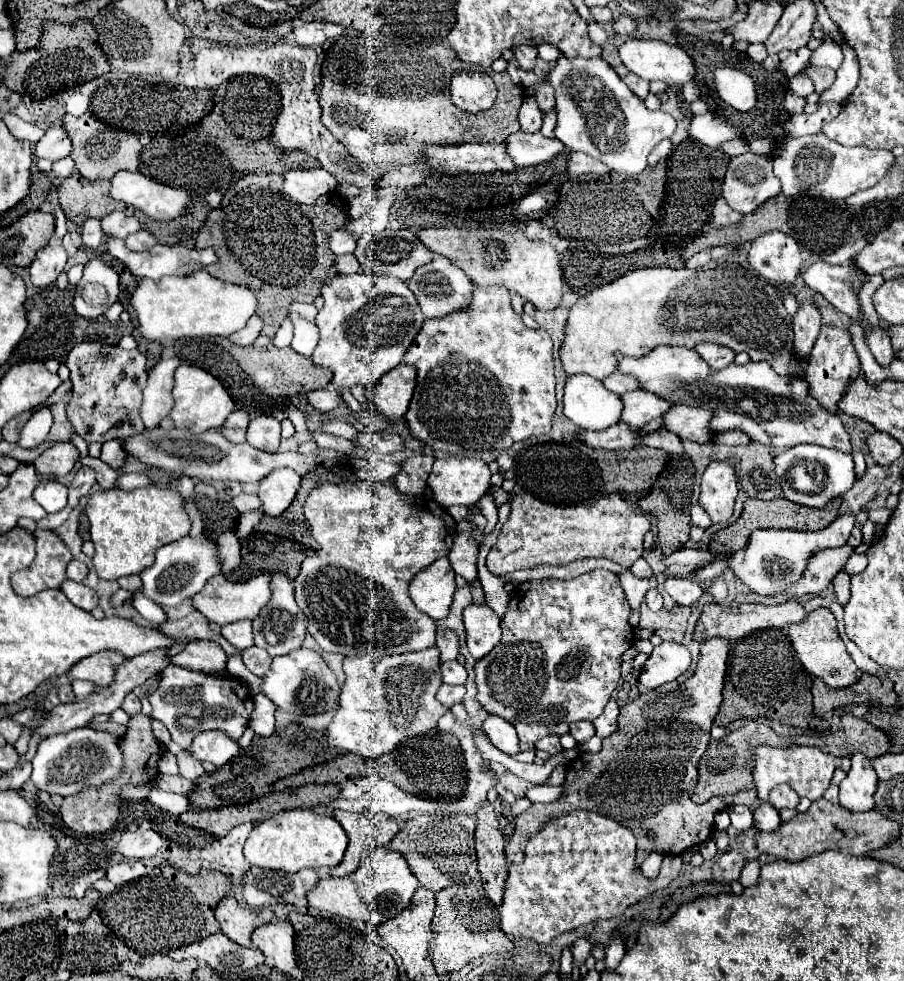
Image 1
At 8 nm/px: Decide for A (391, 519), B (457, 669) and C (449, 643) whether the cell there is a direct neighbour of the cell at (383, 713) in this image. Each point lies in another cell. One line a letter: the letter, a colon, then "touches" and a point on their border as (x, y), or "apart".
A: touches (389, 654)
B: touches (441, 672)
C: touches (439, 653)

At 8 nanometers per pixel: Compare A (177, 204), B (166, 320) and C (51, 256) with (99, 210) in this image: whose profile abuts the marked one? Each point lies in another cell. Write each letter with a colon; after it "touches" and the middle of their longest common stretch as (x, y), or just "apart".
A: touches (117, 200)
B: apart
C: apart

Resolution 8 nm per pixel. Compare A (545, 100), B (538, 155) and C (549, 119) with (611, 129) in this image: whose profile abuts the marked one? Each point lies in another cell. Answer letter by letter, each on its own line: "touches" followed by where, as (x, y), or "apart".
A: touches (552, 90)
B: touches (561, 142)
C: touches (556, 122)

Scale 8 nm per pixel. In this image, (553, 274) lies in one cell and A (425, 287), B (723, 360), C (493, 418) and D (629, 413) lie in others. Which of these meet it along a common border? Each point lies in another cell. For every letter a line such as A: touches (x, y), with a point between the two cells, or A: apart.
A: touches (457, 266)
B: apart
C: touches (497, 285)
D: apart

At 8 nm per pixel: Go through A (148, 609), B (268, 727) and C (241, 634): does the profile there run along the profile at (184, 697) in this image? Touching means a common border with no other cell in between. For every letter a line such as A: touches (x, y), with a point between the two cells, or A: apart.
A: apart
B: touches (251, 712)
C: apart

